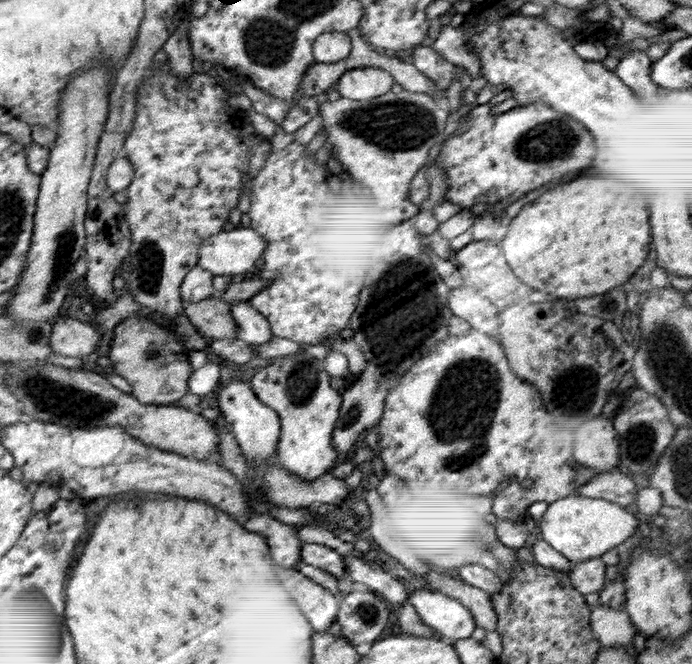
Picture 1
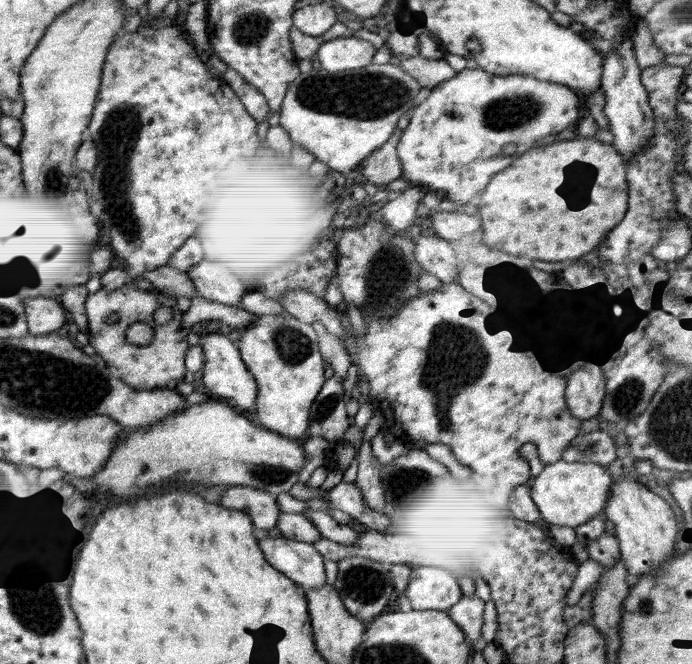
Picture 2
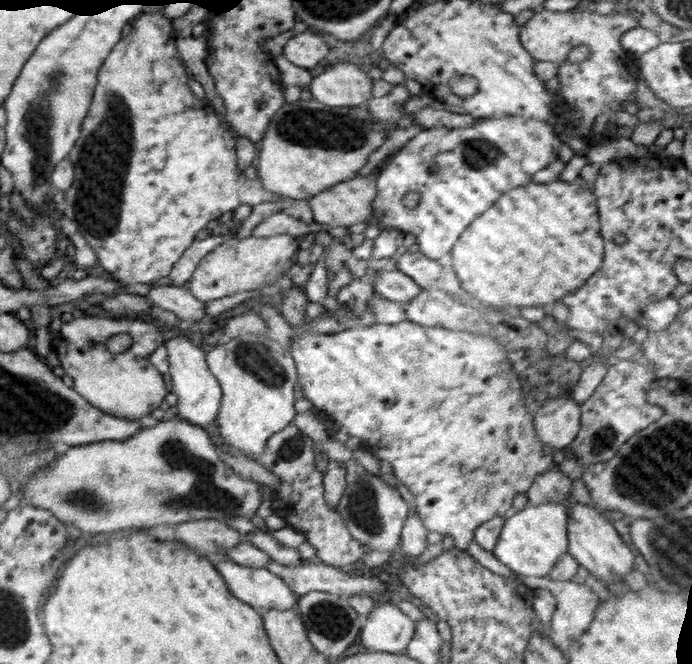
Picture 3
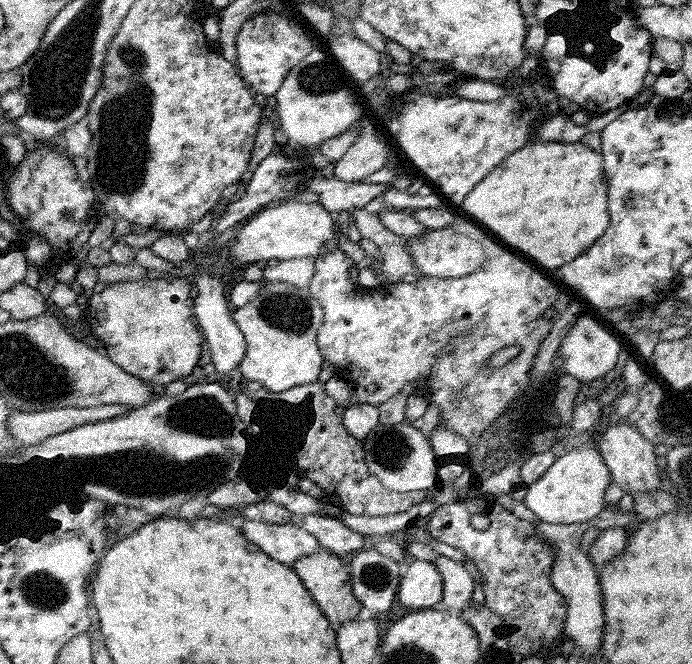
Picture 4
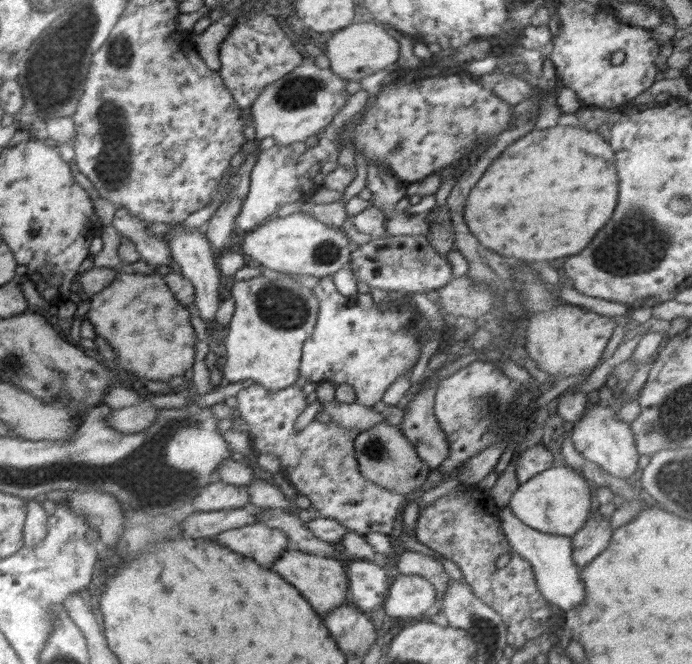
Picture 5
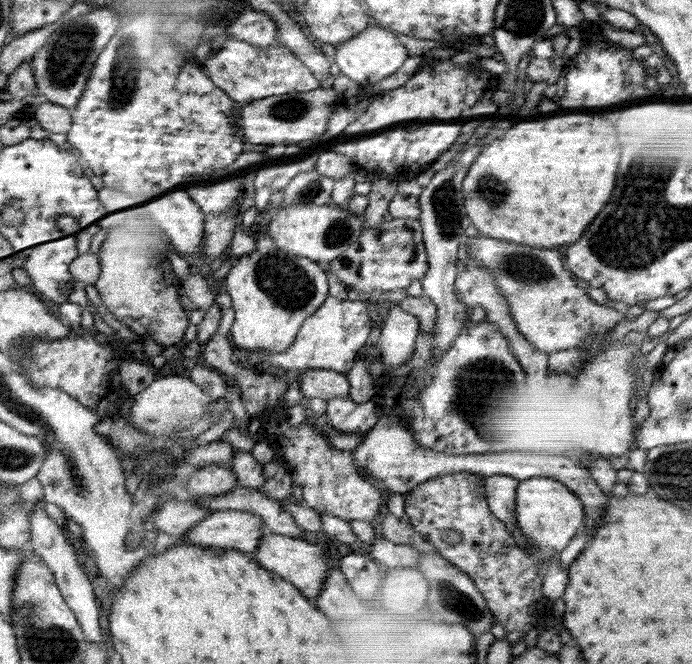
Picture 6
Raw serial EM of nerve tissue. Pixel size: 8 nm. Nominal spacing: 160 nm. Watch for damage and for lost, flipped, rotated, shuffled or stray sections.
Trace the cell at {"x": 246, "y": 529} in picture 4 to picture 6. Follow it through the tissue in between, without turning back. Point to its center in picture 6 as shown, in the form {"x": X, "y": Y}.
{"x": 242, "y": 531}

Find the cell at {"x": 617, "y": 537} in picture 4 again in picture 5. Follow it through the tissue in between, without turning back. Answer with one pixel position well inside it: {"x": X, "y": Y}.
{"x": 590, "y": 541}

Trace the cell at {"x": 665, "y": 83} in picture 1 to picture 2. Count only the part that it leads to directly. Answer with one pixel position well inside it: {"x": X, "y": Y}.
{"x": 687, "y": 25}

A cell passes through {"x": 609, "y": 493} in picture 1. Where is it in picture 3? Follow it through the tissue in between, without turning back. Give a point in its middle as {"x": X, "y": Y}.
{"x": 552, "y": 487}

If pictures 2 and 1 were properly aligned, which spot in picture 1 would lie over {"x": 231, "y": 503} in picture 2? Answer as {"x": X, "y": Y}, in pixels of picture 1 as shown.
{"x": 239, "y": 526}

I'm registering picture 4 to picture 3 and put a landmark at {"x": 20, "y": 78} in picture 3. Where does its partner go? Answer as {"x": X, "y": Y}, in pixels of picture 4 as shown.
{"x": 39, "y": 50}

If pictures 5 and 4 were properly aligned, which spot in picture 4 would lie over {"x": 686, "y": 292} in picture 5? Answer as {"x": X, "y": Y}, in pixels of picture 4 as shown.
{"x": 674, "y": 304}

